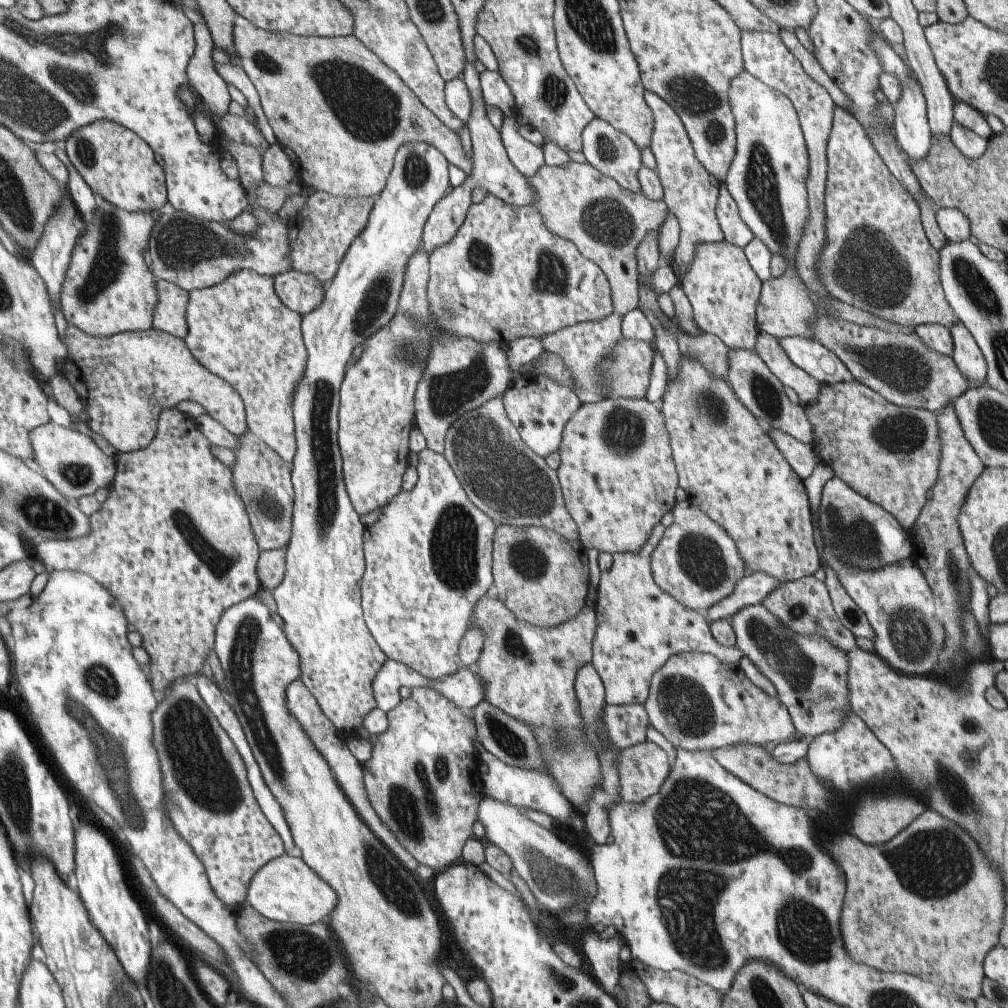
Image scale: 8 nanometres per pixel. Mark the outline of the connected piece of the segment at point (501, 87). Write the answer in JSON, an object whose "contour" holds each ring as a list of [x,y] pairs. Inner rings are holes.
{"contour":[[[484,69],[479,73],[479,86],[481,87],[482,101],[489,108],[499,108],[505,118],[516,117],[513,112],[513,94],[507,84],[495,71]]]}

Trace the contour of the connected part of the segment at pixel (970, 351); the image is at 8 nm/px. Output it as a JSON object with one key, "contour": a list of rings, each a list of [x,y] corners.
{"contour":[[[957,321],[948,328],[952,340],[951,360],[957,370],[965,376],[969,387],[980,387],[986,384],[986,364],[977,344],[965,326]]]}

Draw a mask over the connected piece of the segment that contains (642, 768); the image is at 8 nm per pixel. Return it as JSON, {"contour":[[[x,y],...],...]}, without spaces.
{"contour":[[[643,741],[633,748],[619,749],[617,794],[621,796],[621,801],[643,802],[645,798],[659,792],[669,768],[669,757],[651,741]]]}

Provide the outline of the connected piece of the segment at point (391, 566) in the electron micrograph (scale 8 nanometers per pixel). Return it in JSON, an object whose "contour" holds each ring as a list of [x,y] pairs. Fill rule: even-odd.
{"contour":[[[429,449],[421,450],[417,454],[416,475],[413,488],[409,491],[400,491],[381,509],[381,514],[374,524],[364,527],[362,534],[364,571],[360,580],[360,605],[365,626],[387,659],[404,664],[427,680],[441,680],[441,678],[455,674],[460,669],[457,665],[457,649],[463,634],[470,628],[473,606],[481,596],[491,592],[493,582],[491,576],[492,534],[496,526],[488,516],[473,506],[457,480],[456,474],[453,474],[453,470],[442,454],[437,454]]]}

